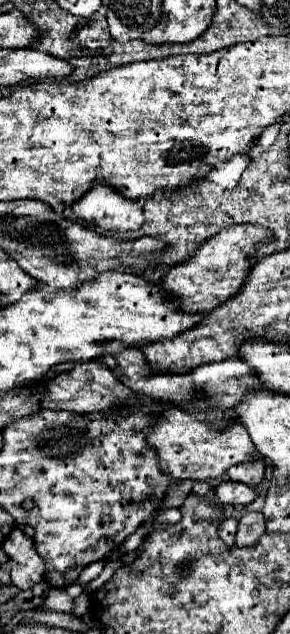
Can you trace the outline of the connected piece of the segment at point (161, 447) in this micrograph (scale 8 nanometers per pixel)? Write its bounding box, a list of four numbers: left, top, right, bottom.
[147,405,255,481]

